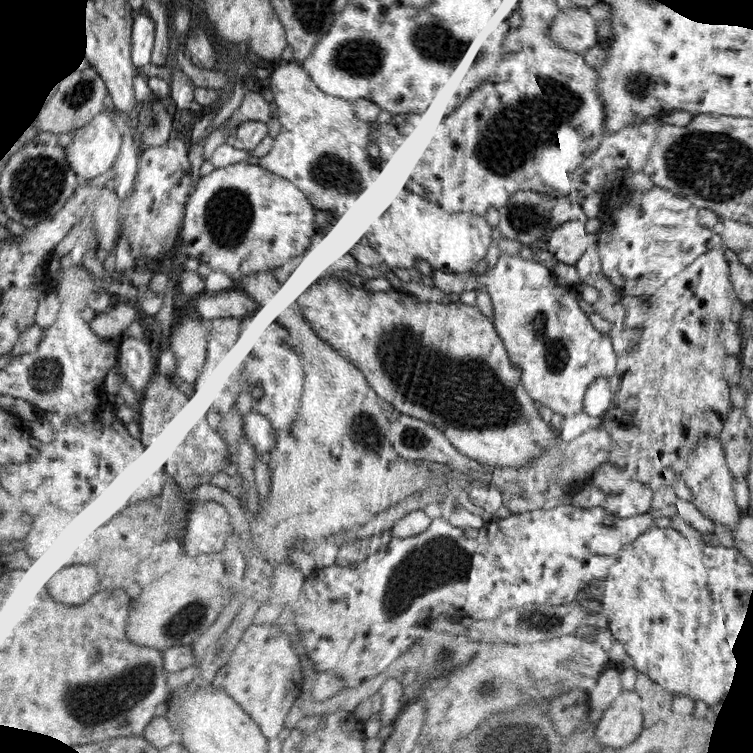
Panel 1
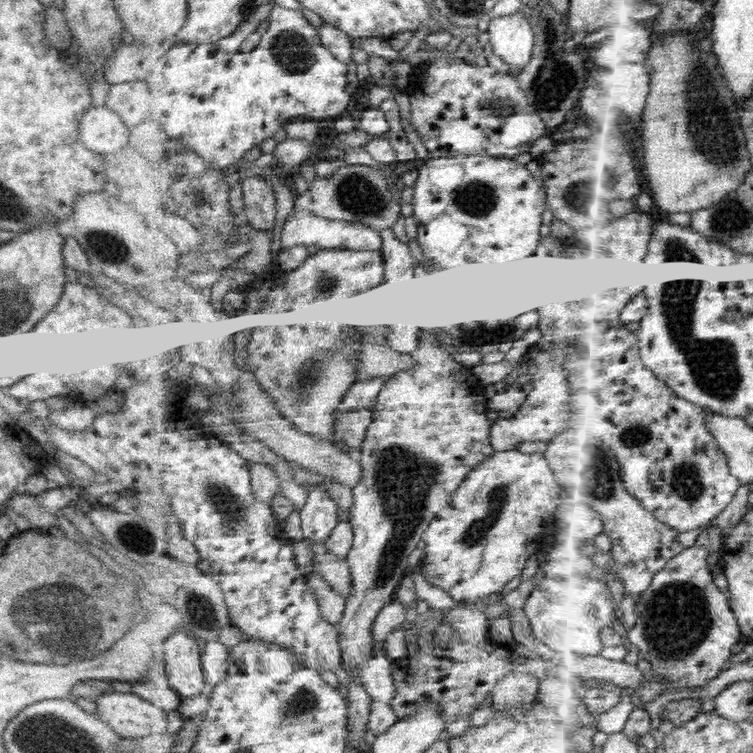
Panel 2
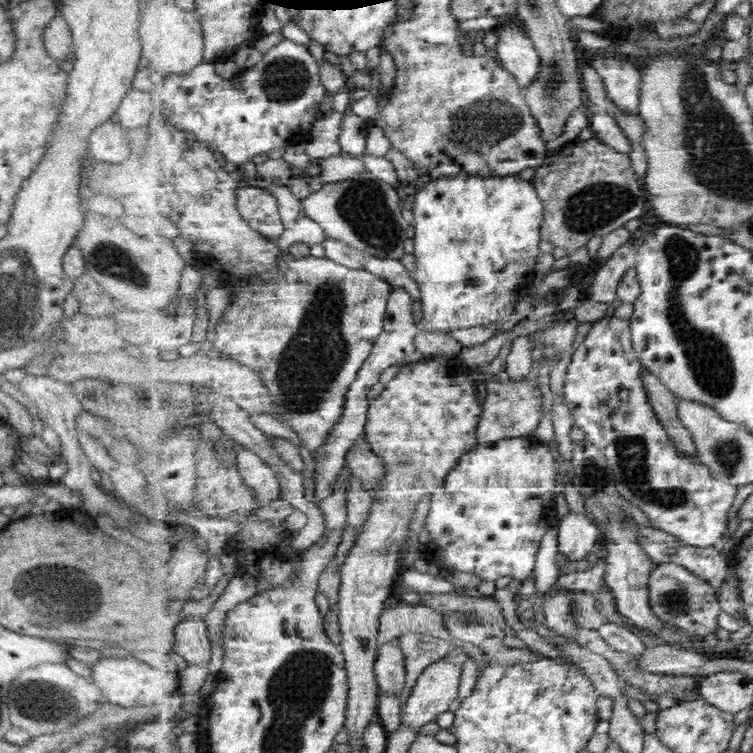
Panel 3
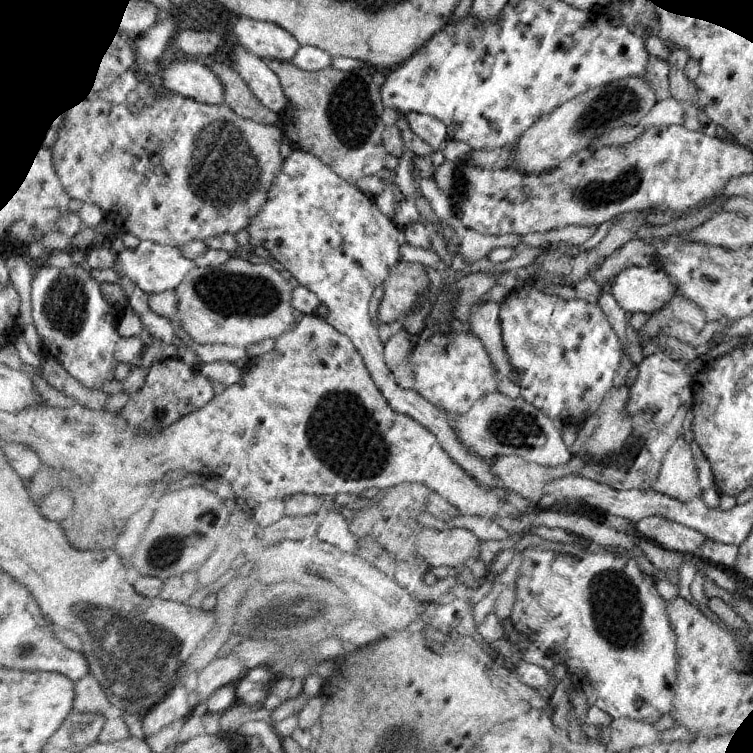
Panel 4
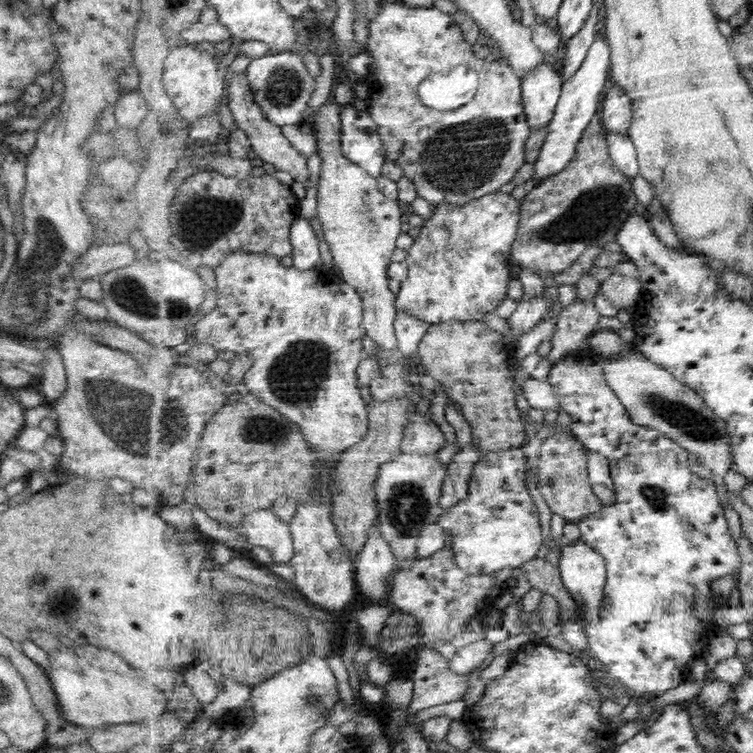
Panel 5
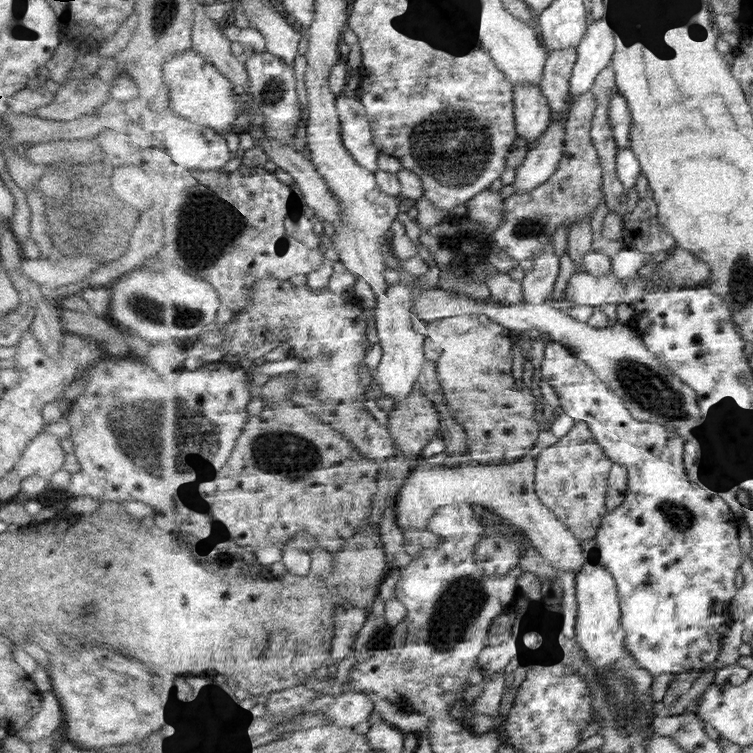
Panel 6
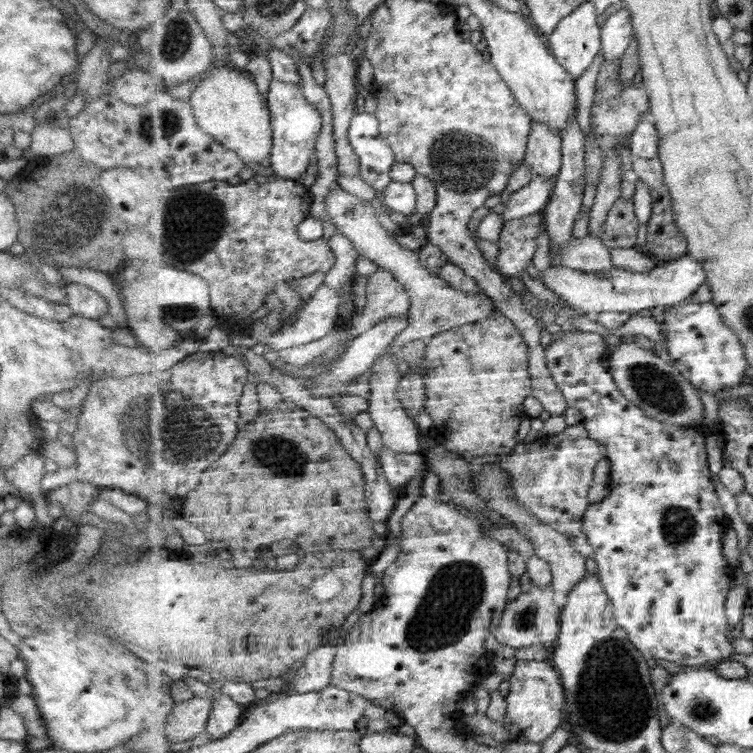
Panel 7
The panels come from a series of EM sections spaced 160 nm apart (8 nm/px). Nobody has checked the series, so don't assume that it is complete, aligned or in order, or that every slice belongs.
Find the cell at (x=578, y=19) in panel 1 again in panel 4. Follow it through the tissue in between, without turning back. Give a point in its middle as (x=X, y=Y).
(x=569, y=128)

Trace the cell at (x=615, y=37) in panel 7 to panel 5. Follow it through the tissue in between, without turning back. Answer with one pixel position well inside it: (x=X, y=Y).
(x=581, y=97)

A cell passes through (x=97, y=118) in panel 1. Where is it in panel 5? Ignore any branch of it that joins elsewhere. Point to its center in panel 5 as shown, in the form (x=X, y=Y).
(x=543, y=86)

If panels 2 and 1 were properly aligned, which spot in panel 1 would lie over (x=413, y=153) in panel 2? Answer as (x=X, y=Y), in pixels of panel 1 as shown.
(x=170, y=273)

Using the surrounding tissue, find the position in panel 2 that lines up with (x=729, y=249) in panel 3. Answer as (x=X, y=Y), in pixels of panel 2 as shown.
(x=726, y=249)

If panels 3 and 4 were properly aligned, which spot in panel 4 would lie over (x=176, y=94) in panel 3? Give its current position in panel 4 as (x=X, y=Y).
(x=27, y=412)

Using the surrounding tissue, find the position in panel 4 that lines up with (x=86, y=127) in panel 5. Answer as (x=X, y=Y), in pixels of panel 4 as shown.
(x=11, y=507)

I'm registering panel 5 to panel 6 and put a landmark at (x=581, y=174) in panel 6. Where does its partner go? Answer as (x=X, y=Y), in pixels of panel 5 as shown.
(x=589, y=182)

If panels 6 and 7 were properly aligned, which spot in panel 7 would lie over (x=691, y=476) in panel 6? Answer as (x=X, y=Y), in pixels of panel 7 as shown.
(x=703, y=483)

